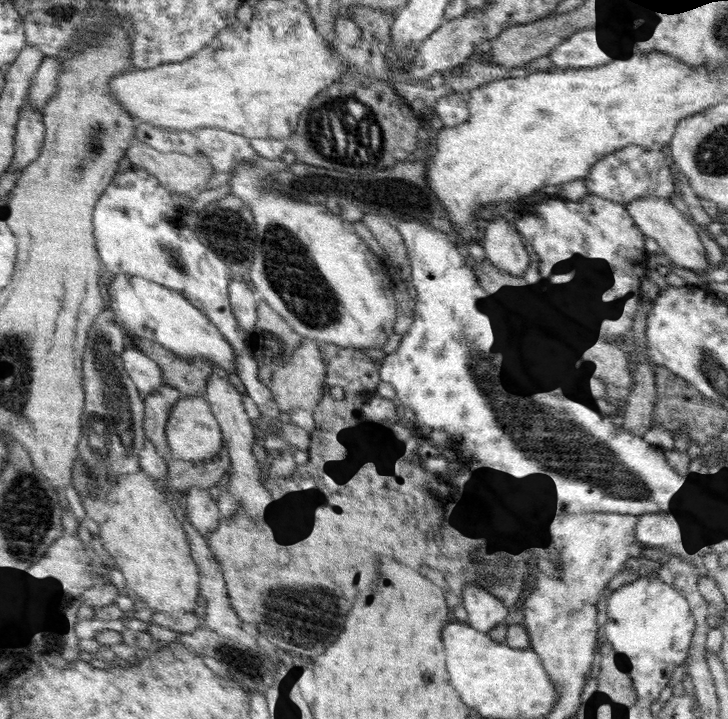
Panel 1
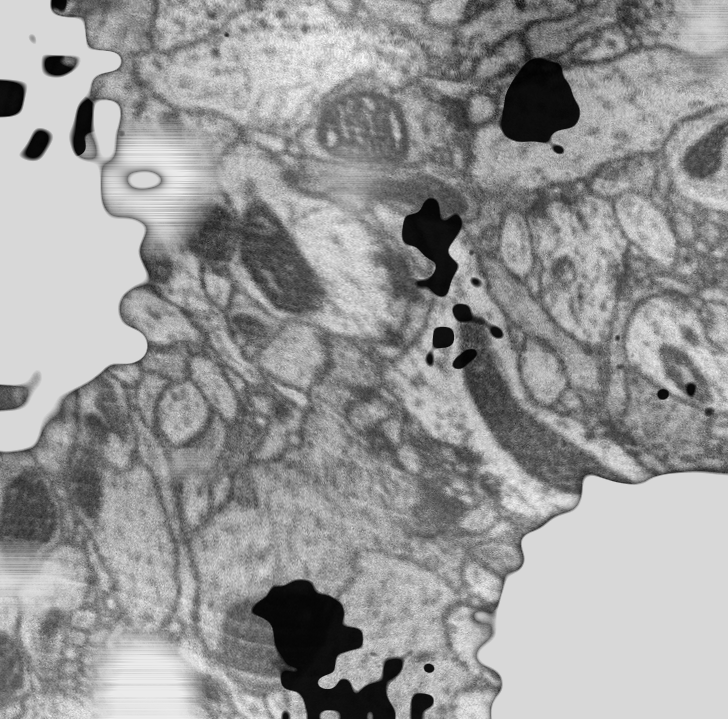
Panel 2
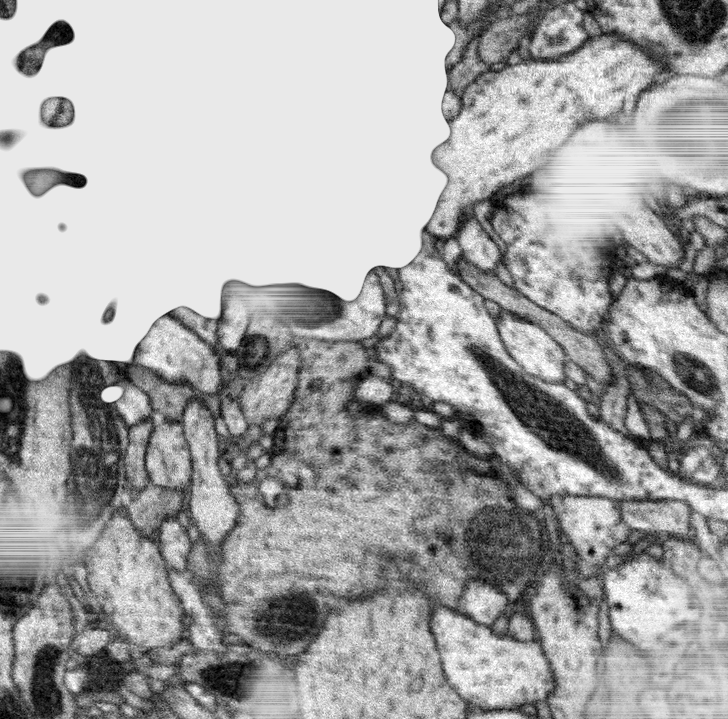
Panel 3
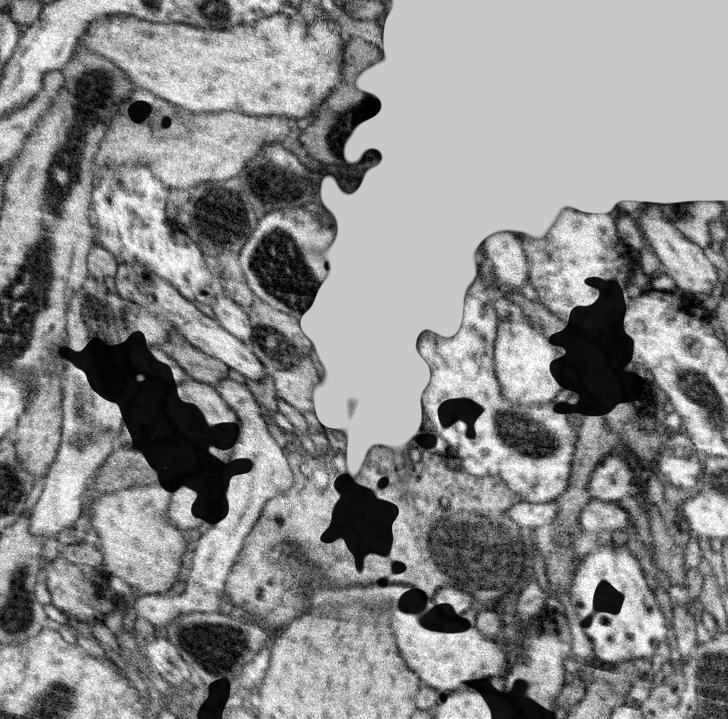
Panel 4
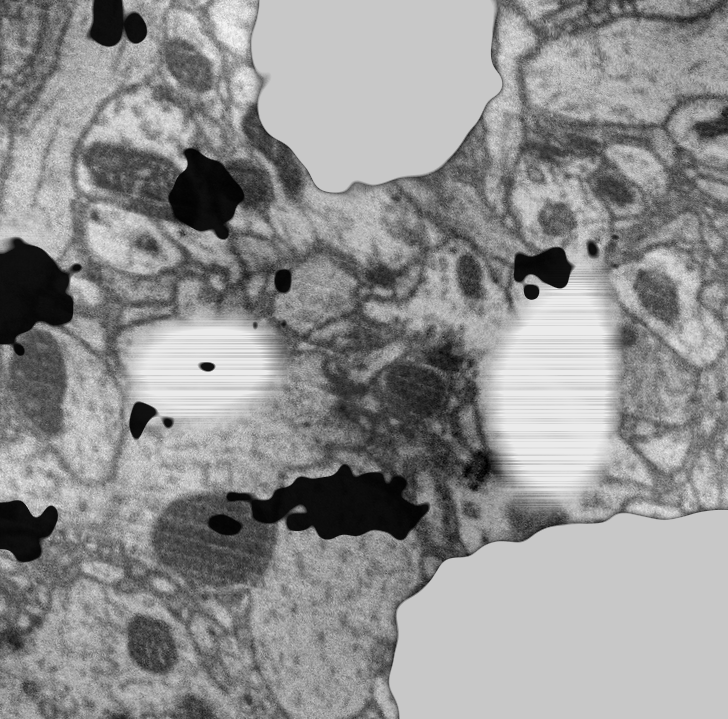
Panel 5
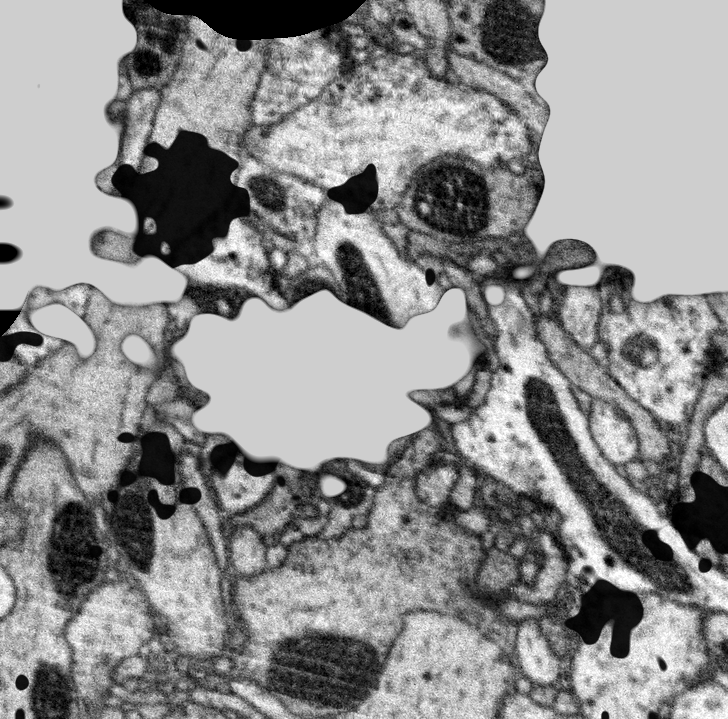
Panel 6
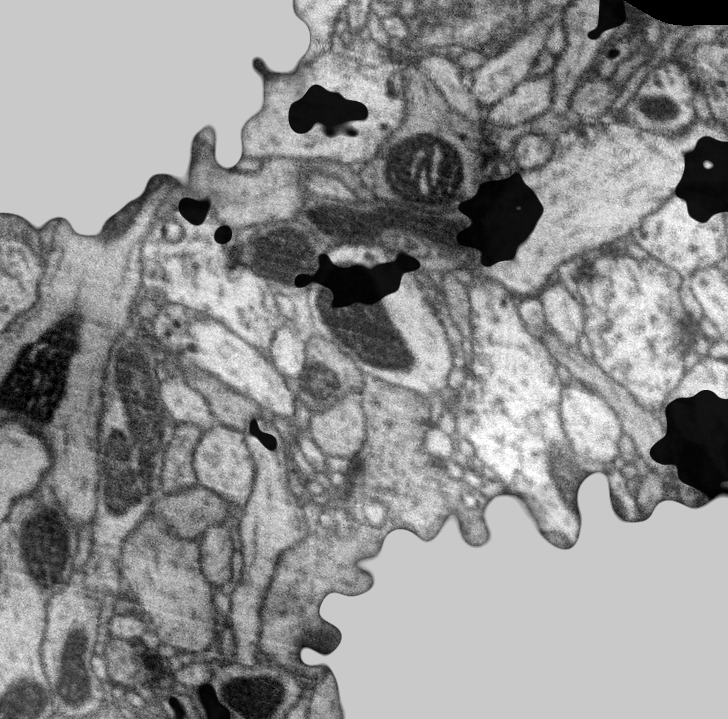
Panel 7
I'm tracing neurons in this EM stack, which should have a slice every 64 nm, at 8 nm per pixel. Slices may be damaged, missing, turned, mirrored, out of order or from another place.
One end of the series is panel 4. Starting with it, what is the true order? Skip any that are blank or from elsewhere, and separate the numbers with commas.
4, 7, 3, 1, 2, 6, 5

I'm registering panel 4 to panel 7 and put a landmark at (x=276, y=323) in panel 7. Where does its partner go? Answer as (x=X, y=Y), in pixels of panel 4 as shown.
(x=216, y=287)

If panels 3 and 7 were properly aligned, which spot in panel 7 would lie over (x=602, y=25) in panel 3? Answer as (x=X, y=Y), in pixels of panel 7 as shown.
(x=710, y=105)

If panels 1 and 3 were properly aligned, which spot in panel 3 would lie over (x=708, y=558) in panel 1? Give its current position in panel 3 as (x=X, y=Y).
(x=704, y=542)

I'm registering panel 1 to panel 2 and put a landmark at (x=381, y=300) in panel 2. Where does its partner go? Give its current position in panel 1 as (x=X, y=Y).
(x=374, y=300)

